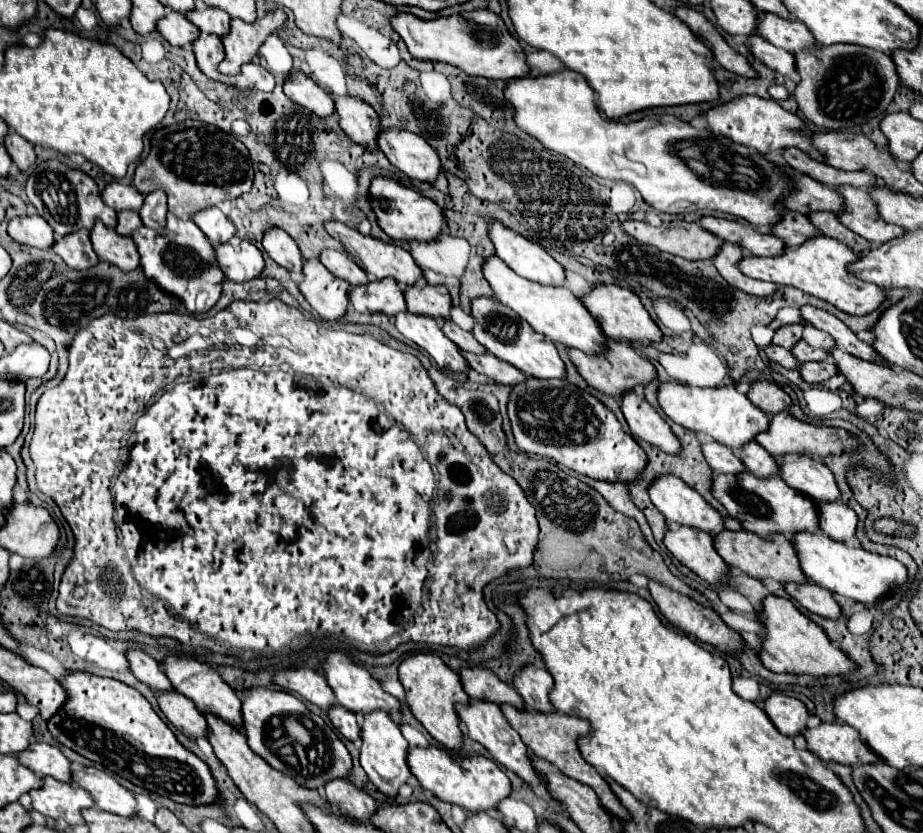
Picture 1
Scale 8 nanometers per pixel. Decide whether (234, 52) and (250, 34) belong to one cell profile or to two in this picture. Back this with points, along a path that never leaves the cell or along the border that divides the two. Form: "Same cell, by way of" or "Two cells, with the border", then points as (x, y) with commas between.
Same cell, by way of (236, 54)

